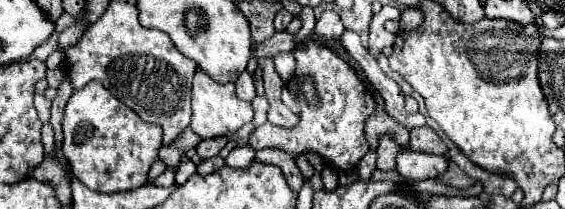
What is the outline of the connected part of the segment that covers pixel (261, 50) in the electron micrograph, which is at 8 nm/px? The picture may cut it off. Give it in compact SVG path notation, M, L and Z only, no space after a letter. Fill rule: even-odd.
M276 32L264 44L258 44L256 56L262 58L262 56L276 56L276 54L294 54L296 48L298 48L298 42L296 42L294 34L290 34L290 32Z

